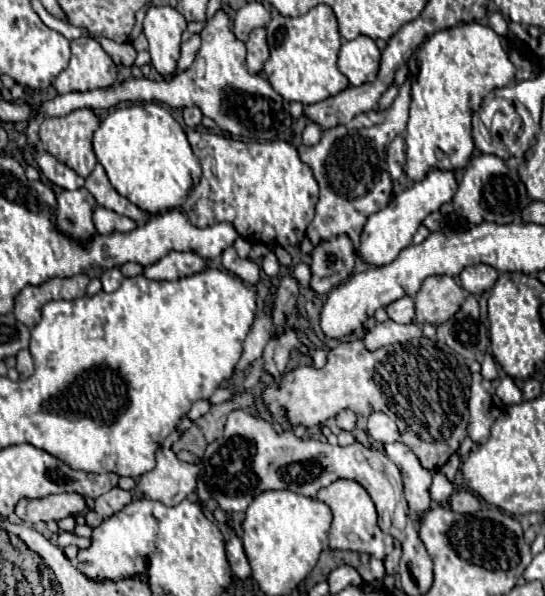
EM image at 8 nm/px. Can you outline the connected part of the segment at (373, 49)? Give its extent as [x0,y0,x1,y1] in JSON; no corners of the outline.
[337,36,381,86]

